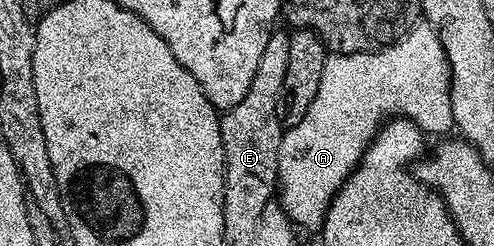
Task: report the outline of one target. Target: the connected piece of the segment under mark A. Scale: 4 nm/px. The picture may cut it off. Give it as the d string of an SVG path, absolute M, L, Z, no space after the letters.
M428 22L414 24L413 29L406 32L401 39L372 52L335 52L326 55L323 74L319 77L319 90L315 90L315 98L311 106L307 106L307 114L303 114L297 124L290 124L282 131L277 147L279 202L298 229L320 229L329 203L344 186L349 175L357 169L382 124L390 118L412 120L425 134L445 132L454 127L449 63L437 36L437 29Z

